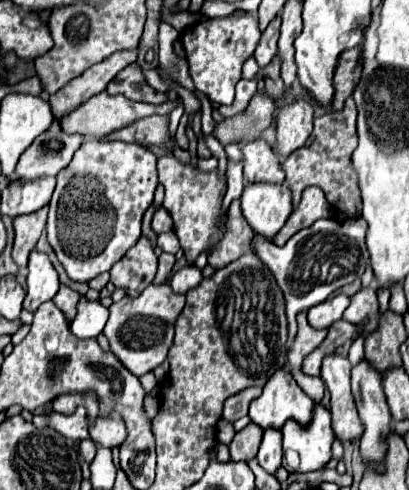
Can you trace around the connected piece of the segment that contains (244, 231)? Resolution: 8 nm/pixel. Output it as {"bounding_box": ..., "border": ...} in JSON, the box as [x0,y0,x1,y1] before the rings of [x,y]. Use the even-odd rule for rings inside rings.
{"bounding_box":[208,200,254,268],"border":[[[232,200],[230,208],[228,208],[228,216],[226,216],[224,234],[222,234],[220,242],[216,244],[216,248],[210,252],[208,264],[212,268],[220,268],[236,258],[240,258],[242,254],[250,252],[252,250],[250,248],[252,234],[254,234],[252,228],[248,226],[248,222],[242,216],[240,200]]]}

